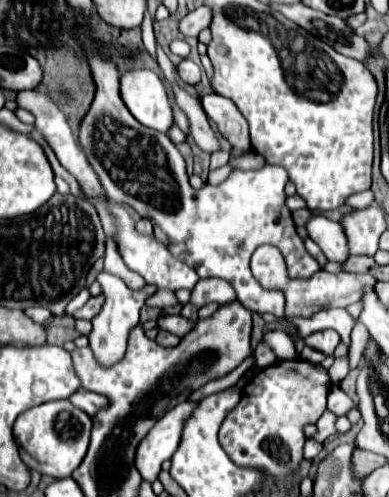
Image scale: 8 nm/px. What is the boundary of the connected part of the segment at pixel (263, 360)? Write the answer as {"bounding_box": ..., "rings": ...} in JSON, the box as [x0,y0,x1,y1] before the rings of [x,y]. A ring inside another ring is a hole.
{"bounding_box":[254,342,277,369],"rings":[[[260,342],[254,351],[255,355],[255,364],[257,367],[264,369],[277,360],[273,351],[263,342]]]}

